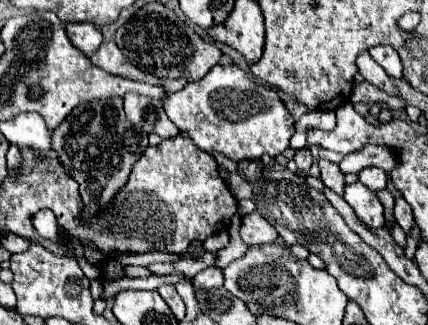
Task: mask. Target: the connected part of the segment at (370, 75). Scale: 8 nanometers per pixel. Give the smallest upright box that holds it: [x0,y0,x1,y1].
[357,52,399,96]

